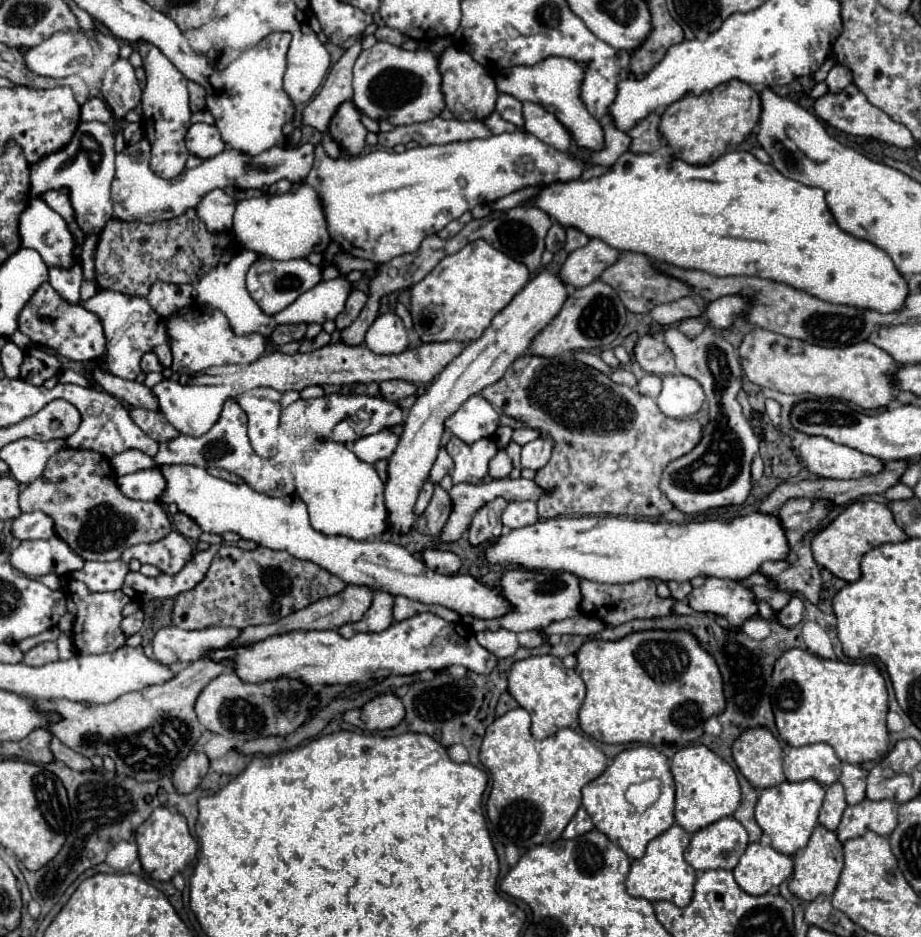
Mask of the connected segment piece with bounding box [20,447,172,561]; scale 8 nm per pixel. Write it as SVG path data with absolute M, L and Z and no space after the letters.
M62 449L50 457L44 473L30 483L20 493L20 509L26 511L42 511L54 521L56 535L68 543L68 547L80 555L84 561L114 561L120 559L120 553L138 543L156 543L164 539L172 531L172 523L158 501L136 501L118 489L116 471L110 465L110 459L96 451L82 449Z

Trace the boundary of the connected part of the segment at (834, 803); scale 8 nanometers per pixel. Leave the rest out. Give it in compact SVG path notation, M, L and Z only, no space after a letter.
M832 783L830 787L826 787L826 797L824 797L824 805L820 809L820 825L824 825L830 831L836 831L842 813L846 809L846 799L844 799L844 787L840 783Z

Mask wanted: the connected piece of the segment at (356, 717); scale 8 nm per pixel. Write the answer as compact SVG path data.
M380 695L368 701L360 709L350 709L344 713L344 721L360 727L364 731L392 729L404 719L404 705L396 695Z

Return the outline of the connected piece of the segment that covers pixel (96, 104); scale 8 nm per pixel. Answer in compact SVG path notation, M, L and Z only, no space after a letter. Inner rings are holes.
M94 97L94 99L88 99L84 105L82 105L82 111L80 111L80 119L82 121L100 121L100 123L108 123L112 119L112 113L108 111L108 107L104 105L104 101L100 97Z

